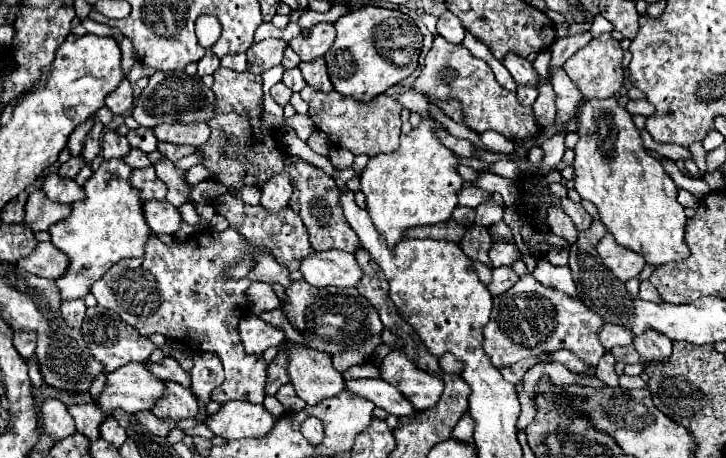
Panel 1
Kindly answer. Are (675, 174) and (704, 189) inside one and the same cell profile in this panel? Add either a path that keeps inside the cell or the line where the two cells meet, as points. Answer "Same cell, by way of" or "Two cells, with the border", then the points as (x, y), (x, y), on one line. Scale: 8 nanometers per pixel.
Same cell, by way of (689, 185)

